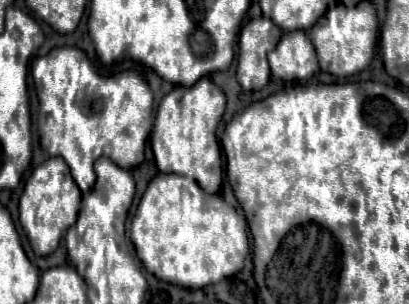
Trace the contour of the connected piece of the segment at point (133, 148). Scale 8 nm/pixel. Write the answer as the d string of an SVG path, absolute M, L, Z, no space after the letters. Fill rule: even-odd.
M54 48L50 54L36 58L32 64L32 76L40 98L38 132L40 144L50 156L62 156L72 170L72 178L82 192L94 186L94 162L106 154L114 164L130 170L144 160L144 146L152 130L152 92L148 84L134 74L118 74L102 78L88 56L78 48Z

